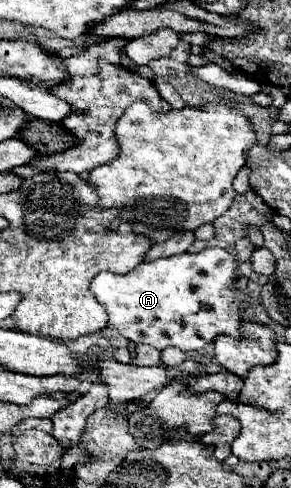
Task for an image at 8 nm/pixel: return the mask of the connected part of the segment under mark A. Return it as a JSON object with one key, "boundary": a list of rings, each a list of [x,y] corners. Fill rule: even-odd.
{"boundary":[[[207,248],[197,254],[179,254],[141,262],[127,274],[101,272],[93,278],[91,290],[105,306],[109,326],[135,344],[149,344],[157,350],[177,346],[183,352],[203,350],[215,336],[241,336],[241,308],[247,294],[233,294],[237,280],[235,256],[223,248]]]}

